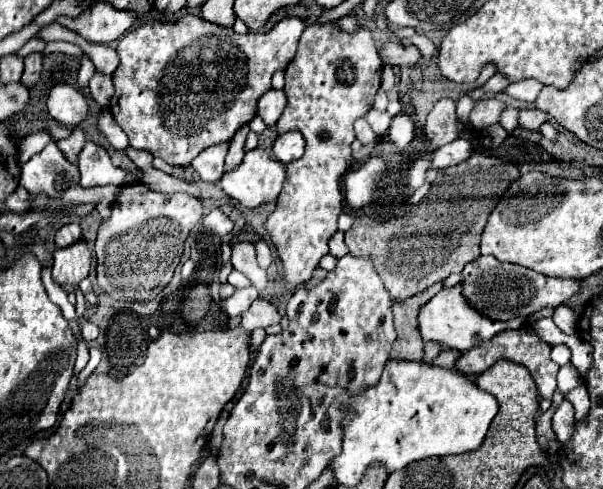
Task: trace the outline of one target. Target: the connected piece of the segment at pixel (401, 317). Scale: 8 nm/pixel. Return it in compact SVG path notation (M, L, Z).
M435 283L417 295L411 295L403 301L393 301L393 323L397 331L397 341L393 343L391 357L401 357L409 361L423 359L423 341L417 333L417 309L423 305L423 301L429 301L429 297L433 297L433 293L437 293L441 287L441 283Z

